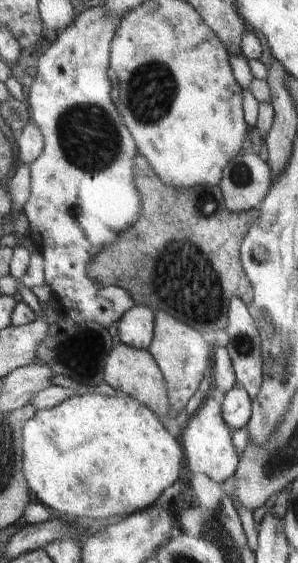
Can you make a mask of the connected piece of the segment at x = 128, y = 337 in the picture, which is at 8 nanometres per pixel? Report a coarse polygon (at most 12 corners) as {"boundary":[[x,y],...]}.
{"boundary":[[150,307],[128,311],[119,323],[121,341],[150,350],[157,315]]}

